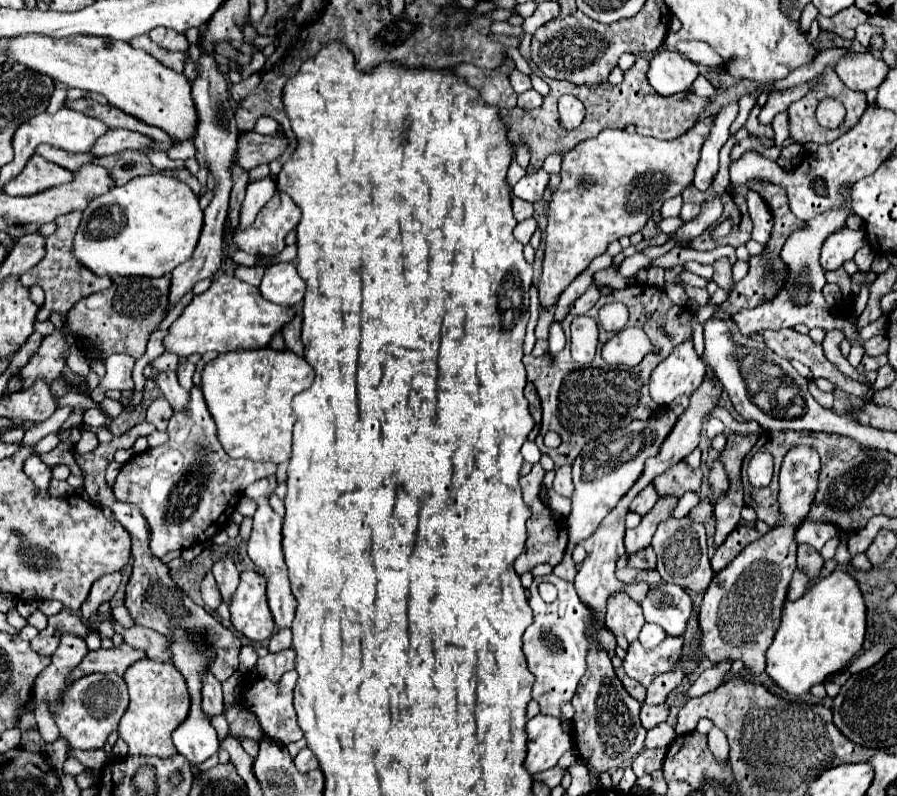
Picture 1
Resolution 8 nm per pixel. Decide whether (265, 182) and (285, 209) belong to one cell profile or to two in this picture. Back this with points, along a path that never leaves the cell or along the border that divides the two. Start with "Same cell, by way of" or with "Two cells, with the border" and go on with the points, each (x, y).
Two cells, with the border (239, 228), (249, 227), (251, 222), (254, 222), (260, 209), (278, 191)

